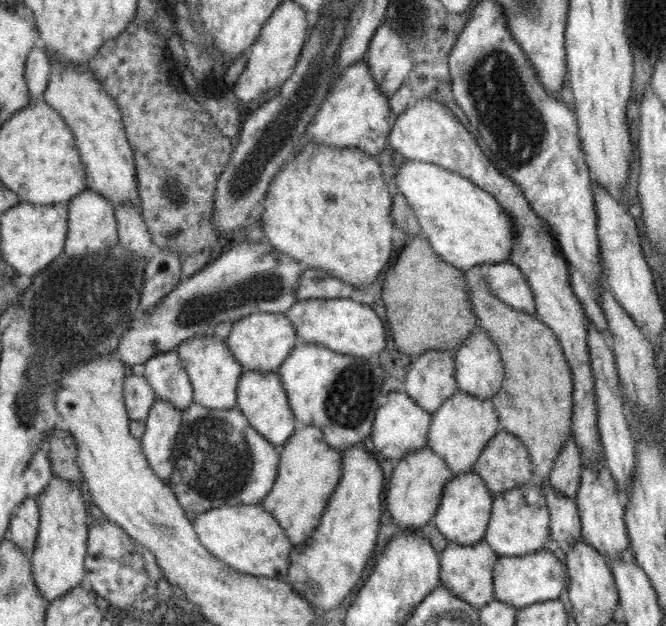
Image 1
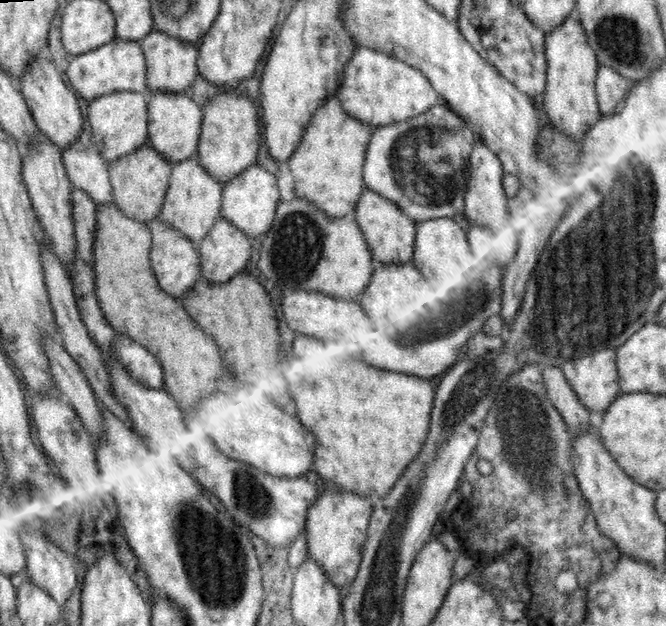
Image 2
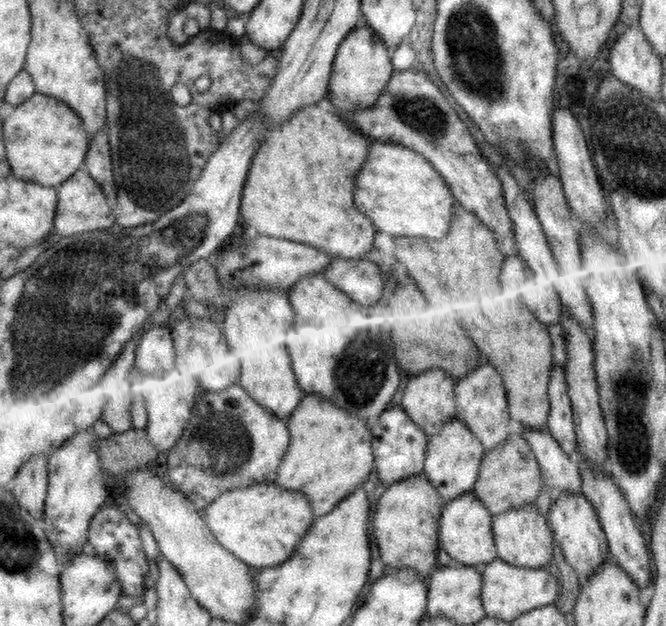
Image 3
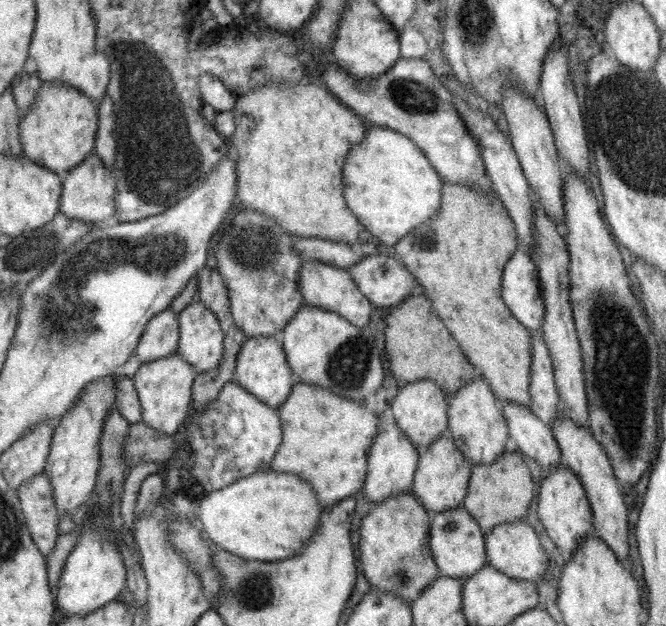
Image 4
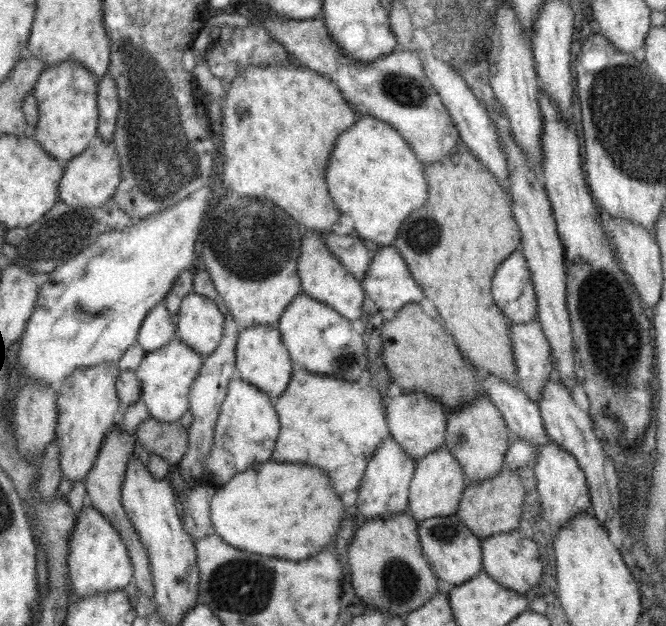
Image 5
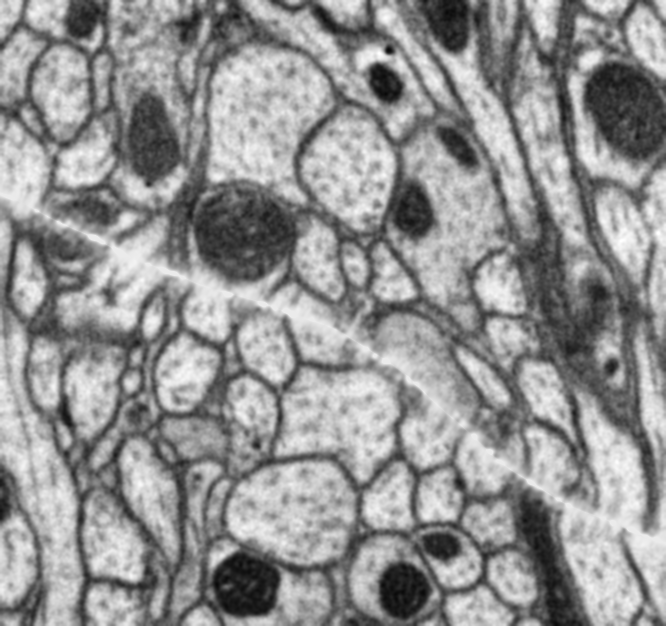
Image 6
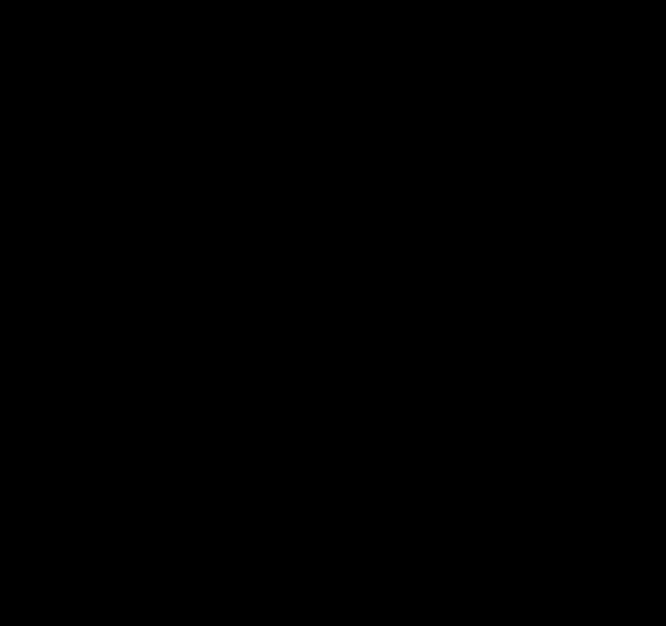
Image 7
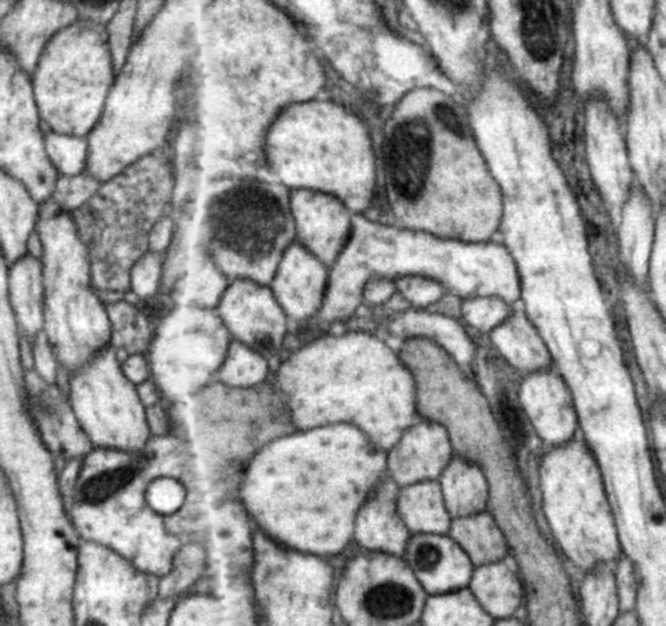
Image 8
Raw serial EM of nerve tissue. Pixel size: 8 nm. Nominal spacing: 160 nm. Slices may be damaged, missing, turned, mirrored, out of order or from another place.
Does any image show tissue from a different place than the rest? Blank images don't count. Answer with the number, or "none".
none

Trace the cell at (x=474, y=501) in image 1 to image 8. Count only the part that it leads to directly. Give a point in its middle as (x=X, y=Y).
(x=441, y=566)

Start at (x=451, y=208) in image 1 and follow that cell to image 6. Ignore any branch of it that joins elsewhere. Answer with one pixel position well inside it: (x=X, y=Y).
(x=348, y=165)

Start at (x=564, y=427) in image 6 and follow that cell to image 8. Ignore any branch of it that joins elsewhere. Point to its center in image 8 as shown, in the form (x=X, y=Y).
(x=518, y=341)

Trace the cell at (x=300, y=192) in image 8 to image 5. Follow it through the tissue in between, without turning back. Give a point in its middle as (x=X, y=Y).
(x=321, y=277)

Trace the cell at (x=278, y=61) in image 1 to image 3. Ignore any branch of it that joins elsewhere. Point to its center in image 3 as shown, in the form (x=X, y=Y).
(x=268, y=25)

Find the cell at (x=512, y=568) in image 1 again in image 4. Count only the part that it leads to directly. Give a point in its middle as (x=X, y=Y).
(x=490, y=600)

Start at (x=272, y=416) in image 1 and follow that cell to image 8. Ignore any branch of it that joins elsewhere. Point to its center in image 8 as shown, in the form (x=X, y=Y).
(x=252, y=314)

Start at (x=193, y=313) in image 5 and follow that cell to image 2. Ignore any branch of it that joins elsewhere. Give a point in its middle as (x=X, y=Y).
(x=441, y=252)

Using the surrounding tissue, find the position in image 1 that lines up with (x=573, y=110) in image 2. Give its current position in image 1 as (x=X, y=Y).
(x=63, y=489)

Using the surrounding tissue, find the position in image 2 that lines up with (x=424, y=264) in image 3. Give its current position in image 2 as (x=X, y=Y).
(x=236, y=382)

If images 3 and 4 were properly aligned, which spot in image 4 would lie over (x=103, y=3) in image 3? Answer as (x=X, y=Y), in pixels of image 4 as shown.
(x=110, y=2)

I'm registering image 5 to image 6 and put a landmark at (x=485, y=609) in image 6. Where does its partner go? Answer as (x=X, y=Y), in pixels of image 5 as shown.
(x=478, y=605)

